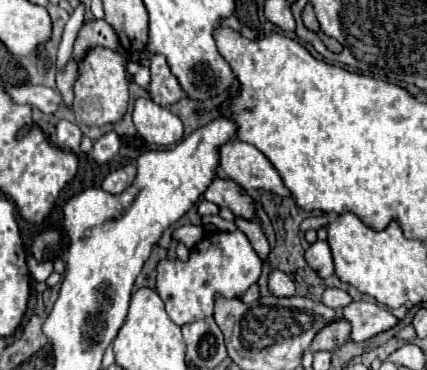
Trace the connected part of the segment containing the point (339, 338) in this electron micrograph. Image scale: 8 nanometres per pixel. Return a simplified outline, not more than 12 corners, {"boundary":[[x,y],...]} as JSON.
{"boundary":[[344,316],[314,336],[310,352],[336,350],[348,340]]}

